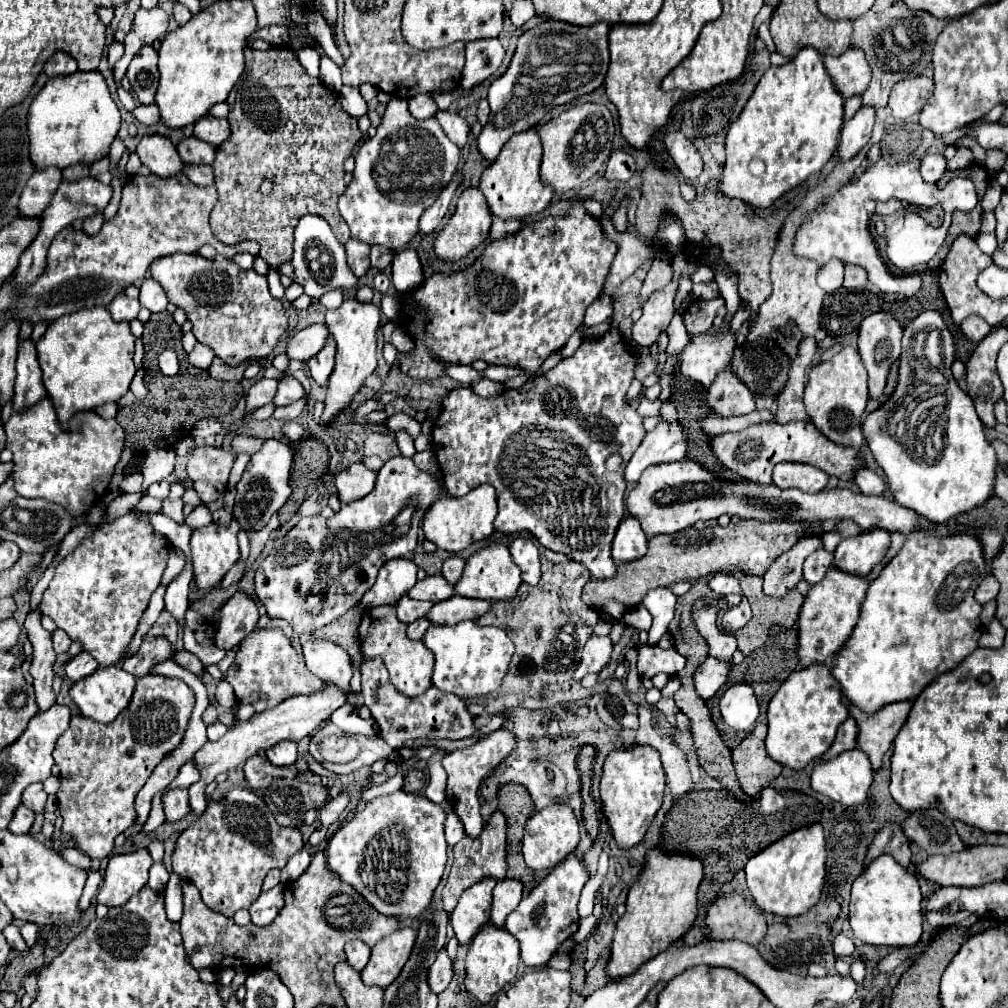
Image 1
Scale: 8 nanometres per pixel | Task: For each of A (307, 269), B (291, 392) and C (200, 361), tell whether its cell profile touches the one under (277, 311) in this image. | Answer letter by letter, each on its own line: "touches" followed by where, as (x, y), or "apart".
A: apart
B: apart
C: touches (208, 346)

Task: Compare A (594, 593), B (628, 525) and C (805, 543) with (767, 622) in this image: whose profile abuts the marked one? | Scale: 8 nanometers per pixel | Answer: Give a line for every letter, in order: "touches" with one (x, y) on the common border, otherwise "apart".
A: touches (751, 574)
B: apart
C: touches (771, 596)

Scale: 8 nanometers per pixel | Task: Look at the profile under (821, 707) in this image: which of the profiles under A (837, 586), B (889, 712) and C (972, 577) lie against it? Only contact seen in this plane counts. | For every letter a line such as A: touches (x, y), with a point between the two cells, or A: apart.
A: touches (814, 663)
B: touches (847, 709)
C: touches (838, 684)

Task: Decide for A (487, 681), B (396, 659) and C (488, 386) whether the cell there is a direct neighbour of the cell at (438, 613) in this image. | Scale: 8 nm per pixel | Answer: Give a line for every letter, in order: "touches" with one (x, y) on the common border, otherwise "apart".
A: touches (453, 623)
B: apart
C: apart

